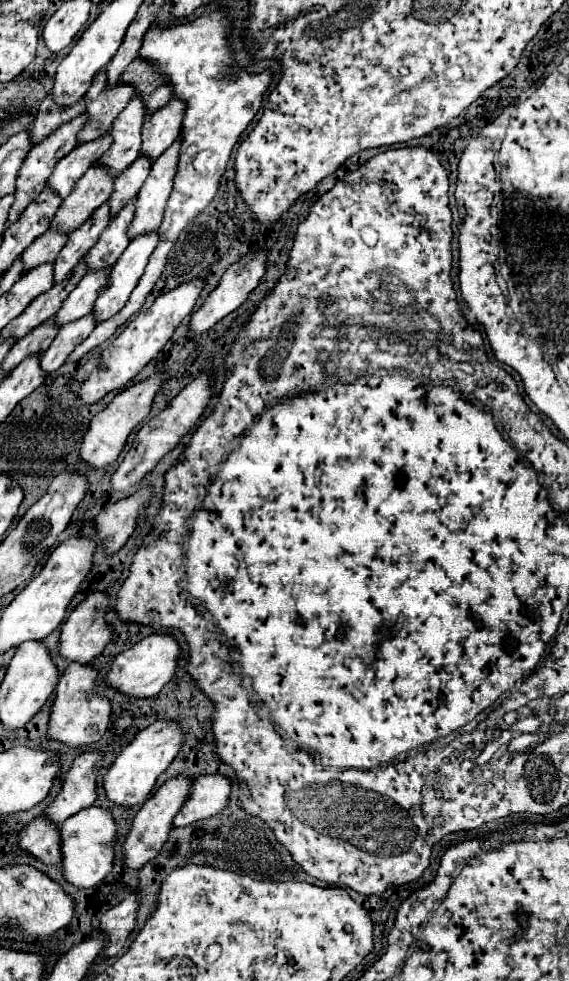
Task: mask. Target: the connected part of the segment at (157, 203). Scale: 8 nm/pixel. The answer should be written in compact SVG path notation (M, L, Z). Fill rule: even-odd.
M177 137L177 141L153 163L145 185L137 193L137 211L129 227L131 239L159 227L163 219L163 211L167 207L167 199L171 197L181 143L183 143L183 137Z

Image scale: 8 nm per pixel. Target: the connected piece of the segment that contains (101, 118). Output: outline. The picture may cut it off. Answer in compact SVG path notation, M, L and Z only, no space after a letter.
M99 71L99 75L95 75L93 85L87 91L87 113L89 119L85 123L85 127L79 131L79 143L85 141L93 141L101 135L105 135L111 129L111 123L115 121L115 117L127 107L129 99L133 97L135 89L127 87L127 83L115 83L109 85L107 83L107 71Z

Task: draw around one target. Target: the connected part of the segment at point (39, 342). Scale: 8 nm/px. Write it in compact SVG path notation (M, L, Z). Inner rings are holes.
M53 317L43 321L39 327L35 327L35 331L29 331L23 339L19 339L19 343L13 345L13 349L5 357L5 361L1 365L3 373L9 373L11 369L15 369L27 355L43 353L51 345L51 341L55 339L57 331L59 331L59 327L55 327Z

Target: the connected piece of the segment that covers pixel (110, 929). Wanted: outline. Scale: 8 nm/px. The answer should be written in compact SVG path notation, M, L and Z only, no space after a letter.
M133 891L119 905L115 905L103 915L101 929L107 931L109 941L127 937L137 927L137 911L139 911L139 891Z

